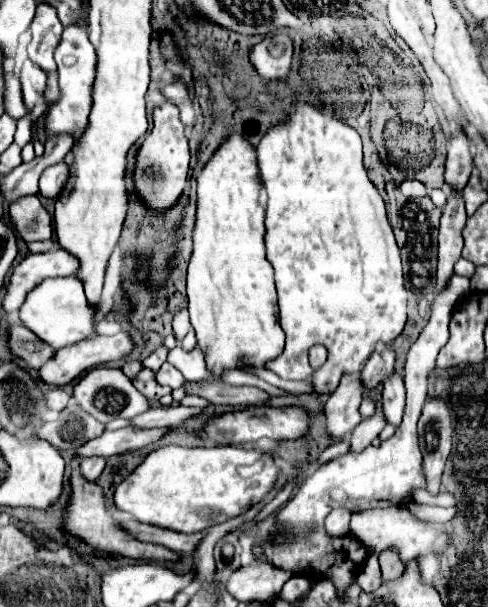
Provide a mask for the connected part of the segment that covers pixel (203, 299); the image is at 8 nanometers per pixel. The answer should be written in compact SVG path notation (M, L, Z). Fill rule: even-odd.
M229 132L197 176L197 214L193 254L187 272L187 300L197 342L205 350L205 362L213 374L223 374L223 370L239 368L241 364L263 368L265 362L279 356L285 346L285 334L277 322L273 268L265 258L265 210L259 204L261 188L255 148L237 132Z

